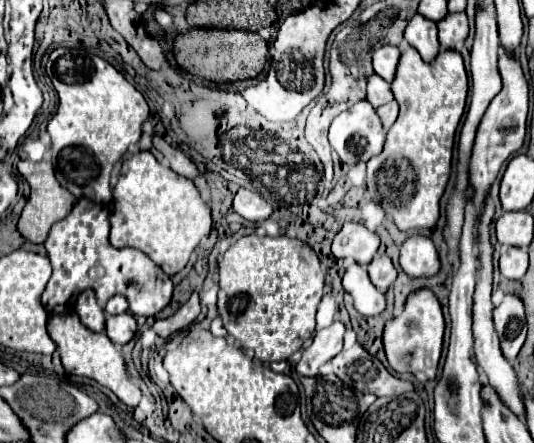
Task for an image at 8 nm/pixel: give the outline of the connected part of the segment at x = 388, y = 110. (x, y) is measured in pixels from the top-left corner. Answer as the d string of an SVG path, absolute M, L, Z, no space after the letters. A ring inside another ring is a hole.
M391 101L391 103L385 103L385 105L377 107L377 115L381 117L385 131L389 131L389 127L395 123L397 113L399 113L399 105L397 105L397 101Z

